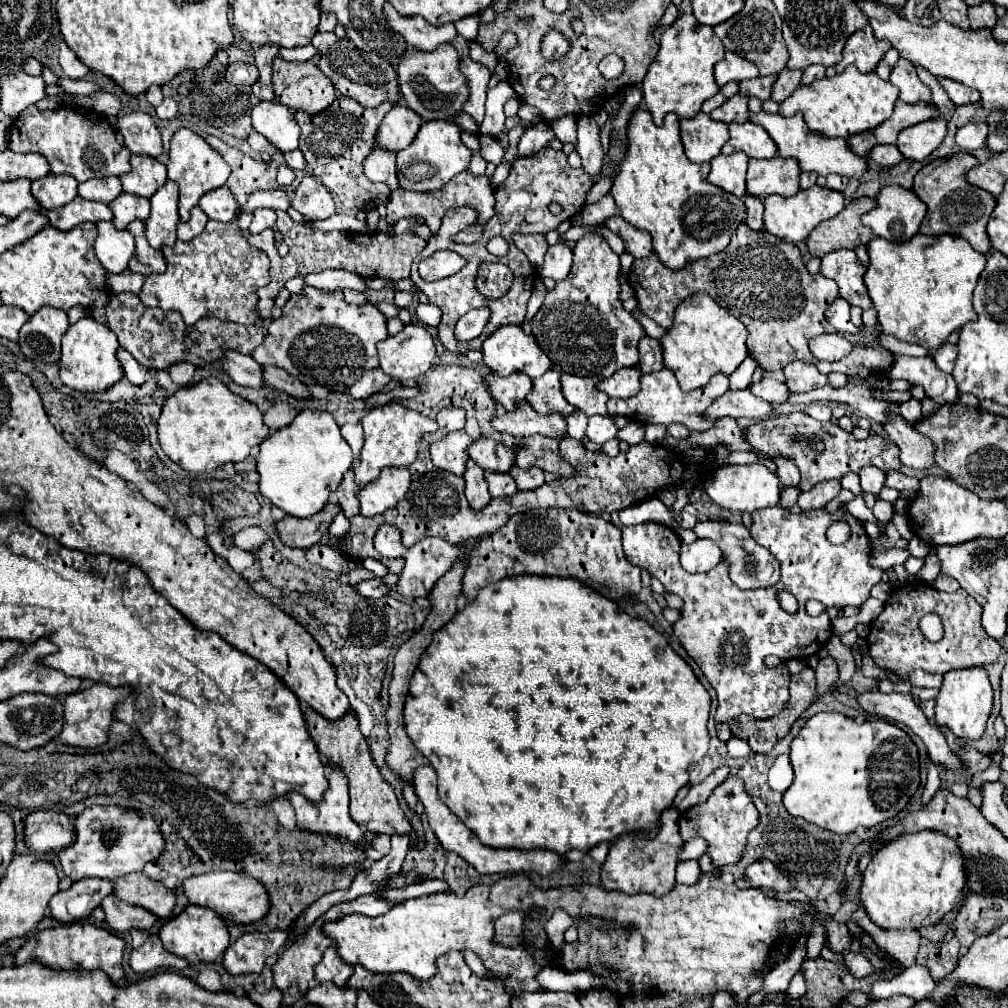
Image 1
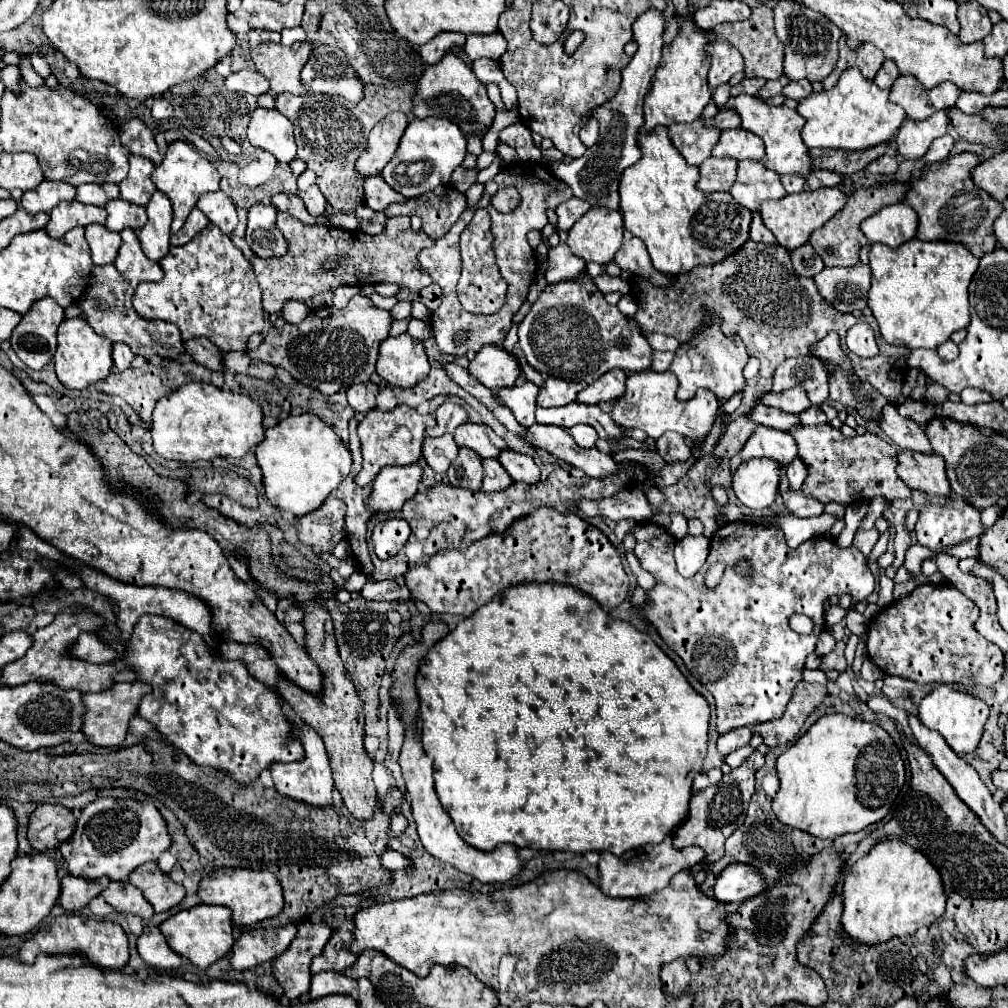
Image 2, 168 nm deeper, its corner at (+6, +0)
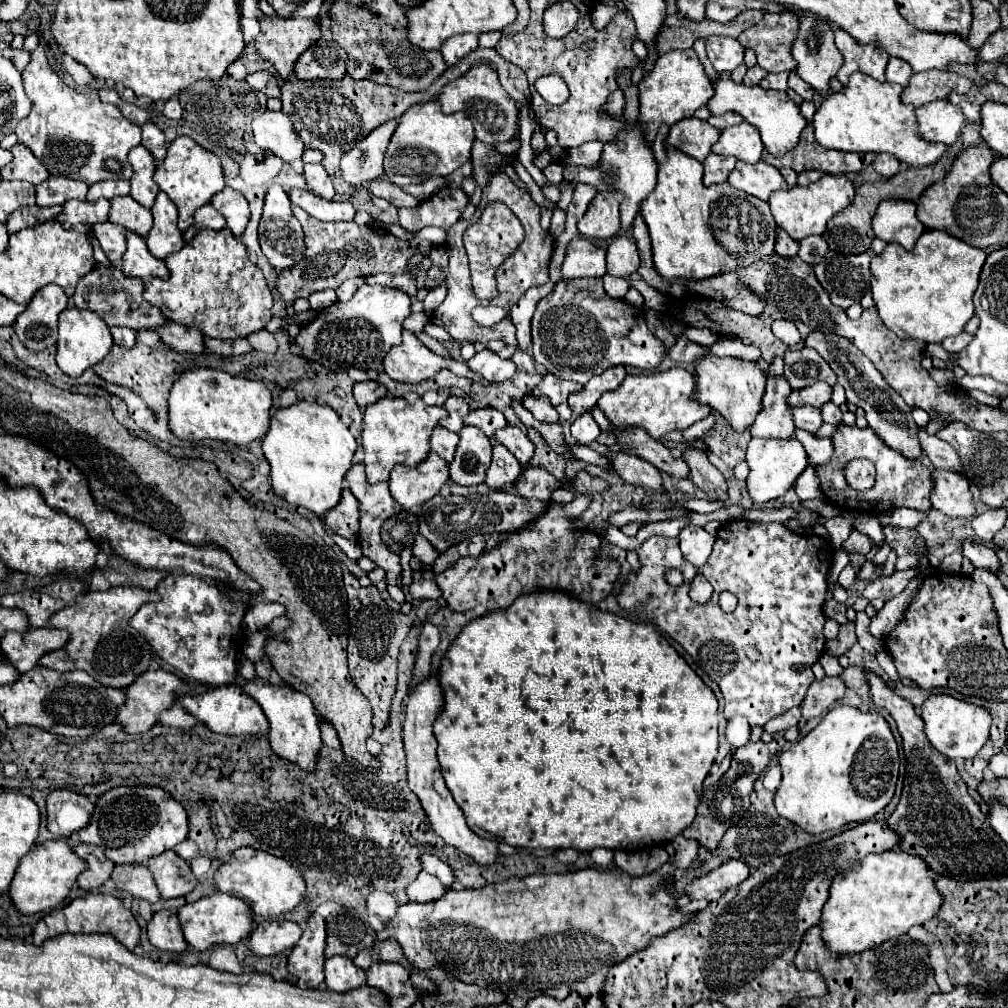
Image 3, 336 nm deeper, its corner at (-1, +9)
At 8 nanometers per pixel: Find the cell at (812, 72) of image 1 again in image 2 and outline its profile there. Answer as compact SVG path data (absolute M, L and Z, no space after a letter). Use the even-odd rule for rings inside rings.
M789 81L789 85L783 89L783 95L789 99L795 99L795 101L799 101L799 99L803 101L811 93L813 93L813 89L811 89L809 81Z

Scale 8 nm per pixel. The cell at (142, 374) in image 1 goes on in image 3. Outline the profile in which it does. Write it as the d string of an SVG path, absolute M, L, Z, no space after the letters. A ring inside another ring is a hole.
M114 326L112 328L112 338L114 338L114 344L118 344L124 350L130 350L136 344L136 332L130 330L130 328Z

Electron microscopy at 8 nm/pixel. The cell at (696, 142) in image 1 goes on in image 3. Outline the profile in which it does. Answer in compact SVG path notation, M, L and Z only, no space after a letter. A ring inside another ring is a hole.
M686 118L670 128L668 144L702 162L710 154L712 146L718 142L718 136L720 130L716 130L708 122L698 118Z

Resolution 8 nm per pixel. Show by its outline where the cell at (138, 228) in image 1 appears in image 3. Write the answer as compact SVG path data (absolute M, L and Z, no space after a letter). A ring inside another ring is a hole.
M126 234L128 240L128 250L122 256L122 272L126 276L136 276L142 280L150 278L162 278L166 280L170 276L164 260L158 260L156 256L150 254L146 248L146 240L140 234Z

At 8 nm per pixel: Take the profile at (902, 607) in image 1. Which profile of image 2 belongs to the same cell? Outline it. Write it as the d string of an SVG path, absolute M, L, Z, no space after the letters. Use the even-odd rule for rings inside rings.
M941 583L941 587L919 585L909 597L891 603L875 619L871 619L867 653L871 661L885 675L897 675L915 683L959 685L963 691L967 691L973 685L991 687L1003 677L1005 659L1003 651L997 645L989 643L975 631L973 625L977 617L979 617L979 607L971 599L967 599L961 591L957 591L953 585L949 583Z

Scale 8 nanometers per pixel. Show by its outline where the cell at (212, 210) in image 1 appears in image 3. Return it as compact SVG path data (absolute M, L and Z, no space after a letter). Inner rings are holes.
M226 186L224 190L212 196L210 204L226 218L228 228L232 230L234 236L240 236L244 232L250 218L250 210L248 210L246 198L238 190L232 190Z

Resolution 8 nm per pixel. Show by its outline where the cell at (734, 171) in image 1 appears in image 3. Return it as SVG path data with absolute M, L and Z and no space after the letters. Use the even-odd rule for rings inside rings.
M708 154L704 160L704 186L726 182L726 178L734 170L734 166L736 166L736 158L732 158L732 156Z

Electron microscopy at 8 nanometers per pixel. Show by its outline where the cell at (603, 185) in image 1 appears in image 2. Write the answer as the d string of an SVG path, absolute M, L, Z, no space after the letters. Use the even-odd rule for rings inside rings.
M571 197L569 201L563 201L555 213L557 213L557 231L569 231L573 227L573 223L583 217L587 211L591 209L591 205L587 201L581 201L577 197Z

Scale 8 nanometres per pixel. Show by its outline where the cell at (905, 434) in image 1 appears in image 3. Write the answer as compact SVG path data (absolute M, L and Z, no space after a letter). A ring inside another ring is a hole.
M934 470L934 488L930 494L932 506L952 518L968 518L974 514L970 482L956 470Z

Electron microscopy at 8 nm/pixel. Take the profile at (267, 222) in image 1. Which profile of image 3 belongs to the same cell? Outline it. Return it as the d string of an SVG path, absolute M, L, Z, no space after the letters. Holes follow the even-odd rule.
M278 184L270 186L268 192L266 192L264 212L262 212L262 218L260 218L258 234L260 234L262 252L268 258L270 266L274 266L276 270L290 268L290 266L294 266L302 258L302 252L304 252L304 232L302 232L300 222L294 218L292 210L290 210L290 200L288 200L286 190L282 186L278 186Z

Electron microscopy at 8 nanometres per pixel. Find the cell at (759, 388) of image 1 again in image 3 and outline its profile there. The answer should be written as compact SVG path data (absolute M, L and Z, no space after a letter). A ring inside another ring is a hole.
M816 382L814 386L806 386L804 390L792 390L788 396L790 406L816 406L820 408L832 396L832 388L826 382Z

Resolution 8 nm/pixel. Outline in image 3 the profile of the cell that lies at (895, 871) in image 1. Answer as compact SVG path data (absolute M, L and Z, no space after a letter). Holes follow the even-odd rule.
M886 850L882 854L868 854L854 868L838 874L832 880L830 898L820 920L826 946L838 954L858 954L890 938L908 934L914 924L932 920L944 896L936 890L934 878L928 872L930 866L924 858L910 852Z

